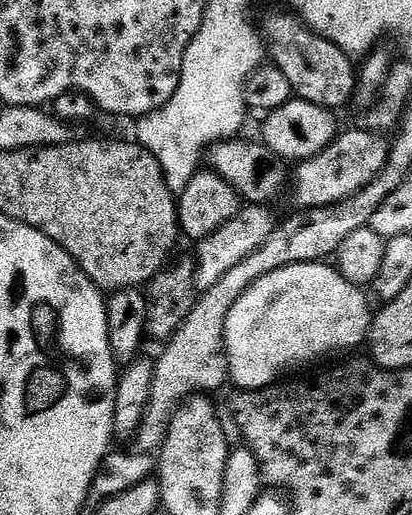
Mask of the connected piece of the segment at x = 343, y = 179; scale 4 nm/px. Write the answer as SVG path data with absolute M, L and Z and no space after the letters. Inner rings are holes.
M350 128L349 131L338 133L333 143L314 158L300 163L291 174L291 190L293 186L293 202L301 212L322 210L324 206L336 206L346 198L371 184L381 175L389 161L390 143L384 142L382 135L368 130Z

